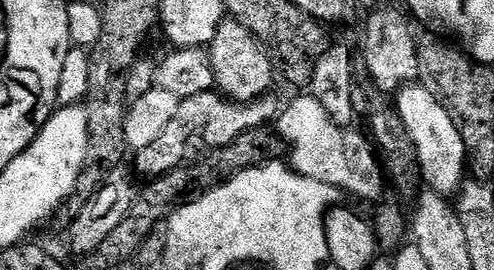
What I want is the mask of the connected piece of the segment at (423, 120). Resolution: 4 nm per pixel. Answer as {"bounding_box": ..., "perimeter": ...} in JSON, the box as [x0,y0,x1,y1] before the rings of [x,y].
{"bounding_box":[395,82,467,198],"perimeter":[[[417,82],[402,87],[396,93],[395,107],[403,122],[407,122],[407,134],[411,134],[411,142],[415,142],[422,181],[432,191],[446,198],[452,197],[466,179],[467,161],[463,138],[459,138],[459,130],[455,130],[451,114],[447,114],[441,103]]]}

